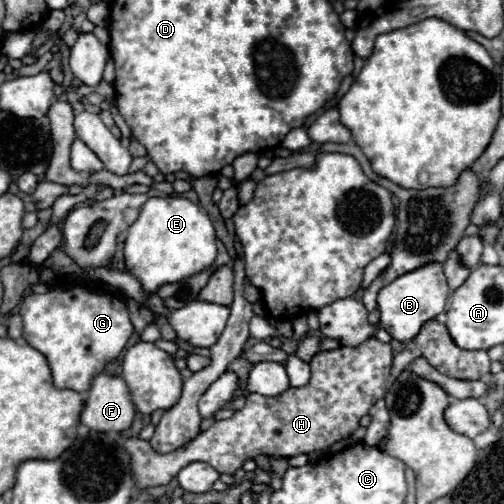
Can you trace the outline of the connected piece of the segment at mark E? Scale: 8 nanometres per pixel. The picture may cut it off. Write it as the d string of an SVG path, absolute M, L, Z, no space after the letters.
M184 196L148 198L138 220L128 228L124 244L126 270L134 274L146 292L158 290L162 284L180 282L208 266L216 258L216 234L208 214Z

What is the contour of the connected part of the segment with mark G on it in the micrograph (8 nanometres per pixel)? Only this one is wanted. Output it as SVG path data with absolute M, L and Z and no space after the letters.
M64 284L60 288L52 288L44 294L26 296L20 304L20 316L24 318L24 338L32 348L36 348L38 352L42 352L46 356L50 370L52 370L54 386L70 388L76 392L90 390L94 376L104 372L106 364L120 356L120 352L126 348L126 344L134 332L124 296L90 290L88 286L80 286L80 284Z

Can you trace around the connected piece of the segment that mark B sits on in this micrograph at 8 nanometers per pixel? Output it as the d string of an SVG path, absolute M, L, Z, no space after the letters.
M432 262L424 268L408 272L378 292L378 310L380 310L380 328L384 328L394 340L410 342L418 332L420 326L432 318L436 318L448 298L448 284L442 272L442 266Z

